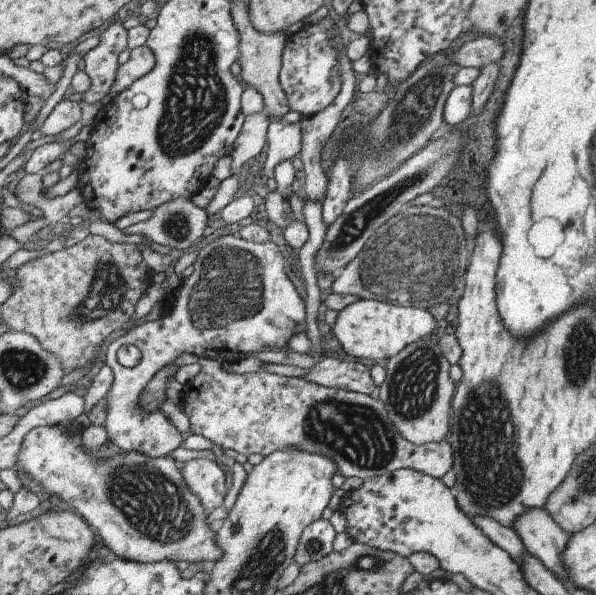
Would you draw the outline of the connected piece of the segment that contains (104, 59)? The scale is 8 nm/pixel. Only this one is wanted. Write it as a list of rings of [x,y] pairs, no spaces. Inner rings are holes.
[[[117,21],[100,35],[100,43],[84,56],[84,72],[91,80],[91,87],[82,94],[85,101],[105,101],[117,73],[118,54],[127,50],[127,31]]]

